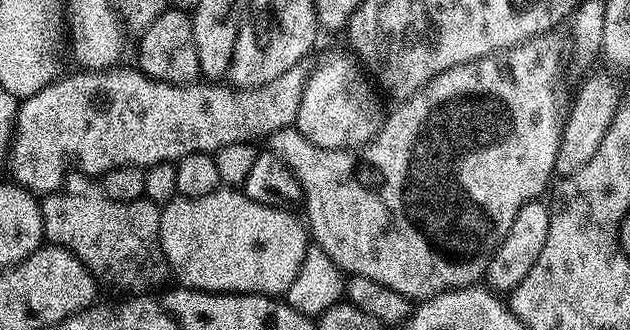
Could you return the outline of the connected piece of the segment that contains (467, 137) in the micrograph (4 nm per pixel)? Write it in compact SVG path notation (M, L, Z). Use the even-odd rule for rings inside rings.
M551 31L538 37L529 37L527 41L521 41L511 49L490 53L486 57L457 65L436 75L423 89L417 89L405 101L395 104L391 113L389 110L385 114L378 134L367 145L352 149L325 149L312 143L297 127L281 129L265 138L265 148L291 169L300 183L302 205L306 209L304 221L316 248L324 251L324 255L328 255L328 259L332 259L332 263L336 263L343 274L384 283L384 287L392 287L392 291L400 291L400 295L411 299L425 299L436 293L445 293L447 289L469 289L477 286L486 276L486 268L492 255L498 250L500 243L504 243L508 231L512 231L512 223L516 215L520 215L520 207L524 207L529 201L539 200L551 188L550 176L555 176L556 173L556 155L560 151L560 139L572 102L562 90L562 64L568 61L568 41L560 34L561 32Z

